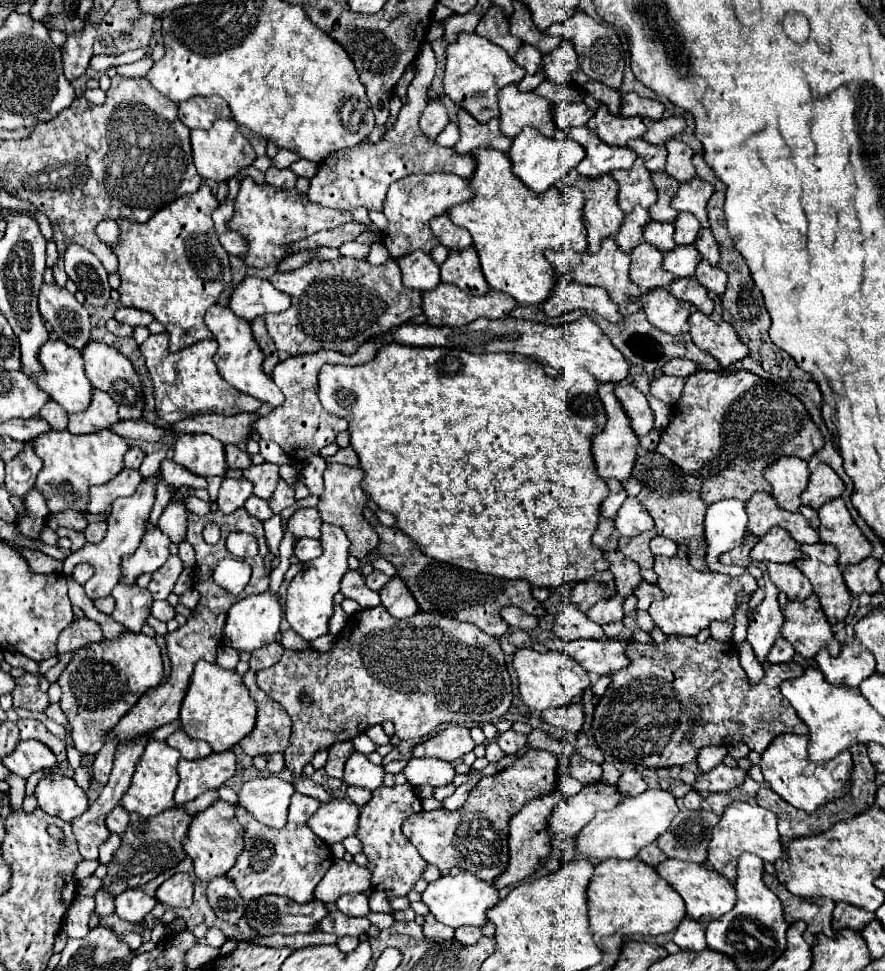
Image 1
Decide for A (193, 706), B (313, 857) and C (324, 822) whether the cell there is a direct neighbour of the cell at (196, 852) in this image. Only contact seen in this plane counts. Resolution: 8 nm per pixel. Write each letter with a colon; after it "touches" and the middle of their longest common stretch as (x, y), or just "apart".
A: apart
B: touches (242, 838)
C: apart

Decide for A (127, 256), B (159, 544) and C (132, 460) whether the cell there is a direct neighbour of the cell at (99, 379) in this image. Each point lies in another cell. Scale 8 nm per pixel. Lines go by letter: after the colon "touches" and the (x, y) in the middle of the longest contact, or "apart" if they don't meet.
A: apart
B: apart
C: apart

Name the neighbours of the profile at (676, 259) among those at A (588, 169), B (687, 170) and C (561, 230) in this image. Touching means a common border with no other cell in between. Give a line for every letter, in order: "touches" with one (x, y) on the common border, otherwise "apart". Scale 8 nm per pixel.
A: apart
B: apart
C: apart

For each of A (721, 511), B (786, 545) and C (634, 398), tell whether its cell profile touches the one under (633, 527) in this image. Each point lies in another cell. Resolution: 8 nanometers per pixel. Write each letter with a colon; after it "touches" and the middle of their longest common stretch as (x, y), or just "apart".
A: apart
B: apart
C: apart

